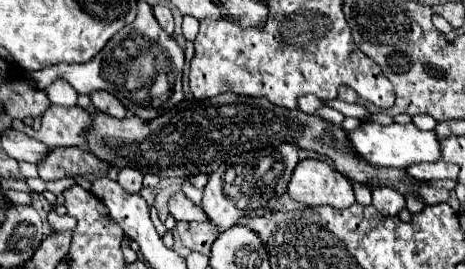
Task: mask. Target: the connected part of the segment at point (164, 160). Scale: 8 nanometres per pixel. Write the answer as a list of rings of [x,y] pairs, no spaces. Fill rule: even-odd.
[[[223,93],[209,101],[185,99],[181,105],[177,105],[177,109],[171,109],[153,121],[141,121],[133,115],[113,119],[101,111],[91,111],[91,127],[83,137],[87,141],[83,149],[101,161],[107,161],[119,169],[131,167],[159,177],[193,177],[197,173],[213,173],[213,169],[235,153],[297,141],[301,149],[309,149],[333,159],[337,171],[351,181],[373,187],[389,185],[403,195],[407,191],[417,191],[427,205],[445,203],[449,197],[447,189],[431,189],[427,183],[413,181],[405,169],[373,169],[371,165],[357,165],[357,161],[353,161],[353,153],[349,153],[349,145],[345,145],[345,131],[339,125],[331,125],[317,115],[307,115],[299,109],[277,109],[277,105],[269,105],[269,101],[237,97],[235,93]]]

